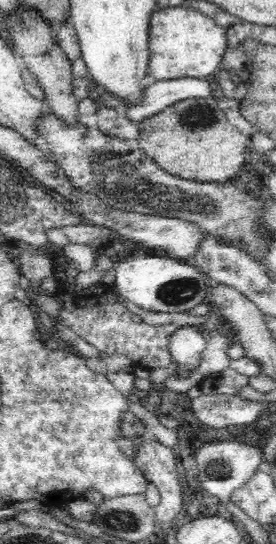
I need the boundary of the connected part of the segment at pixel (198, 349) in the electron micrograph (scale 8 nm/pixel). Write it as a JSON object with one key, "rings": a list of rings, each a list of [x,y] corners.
{"rings":[[[193,326],[179,327],[170,336],[168,351],[175,364],[172,375],[177,380],[189,380],[193,370],[199,368],[205,345],[204,334]]]}

